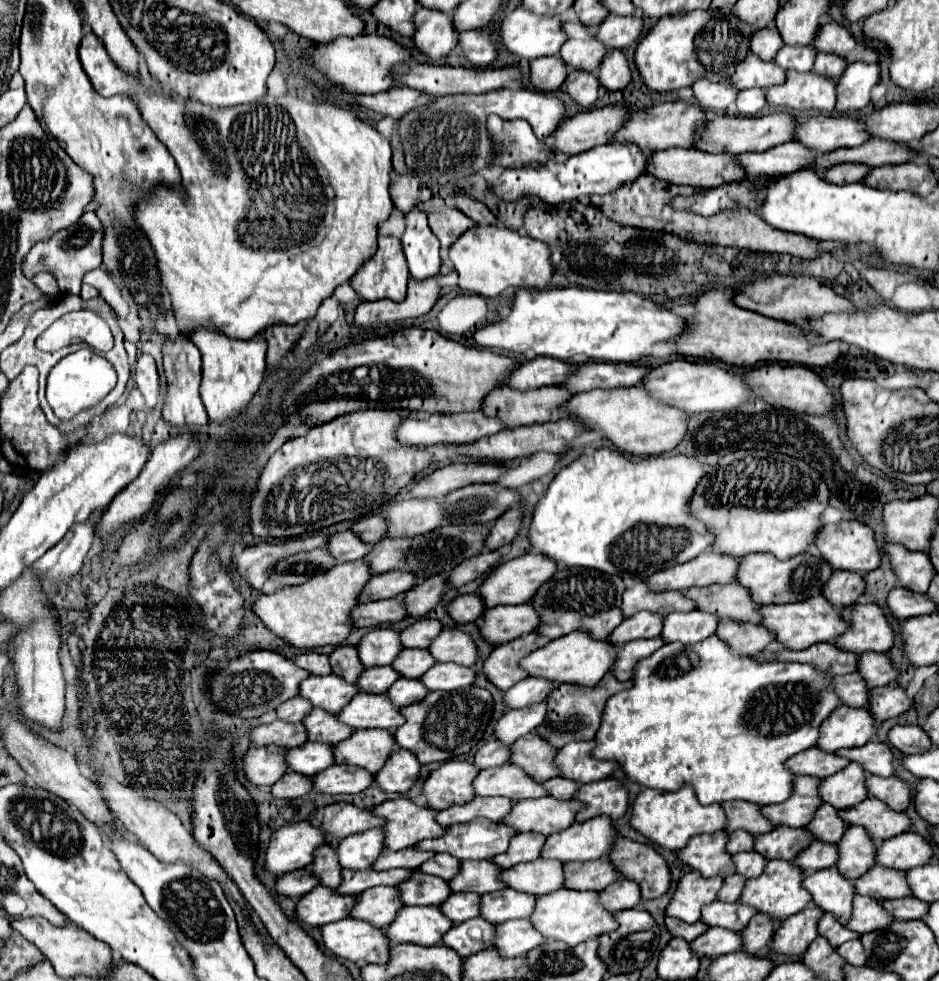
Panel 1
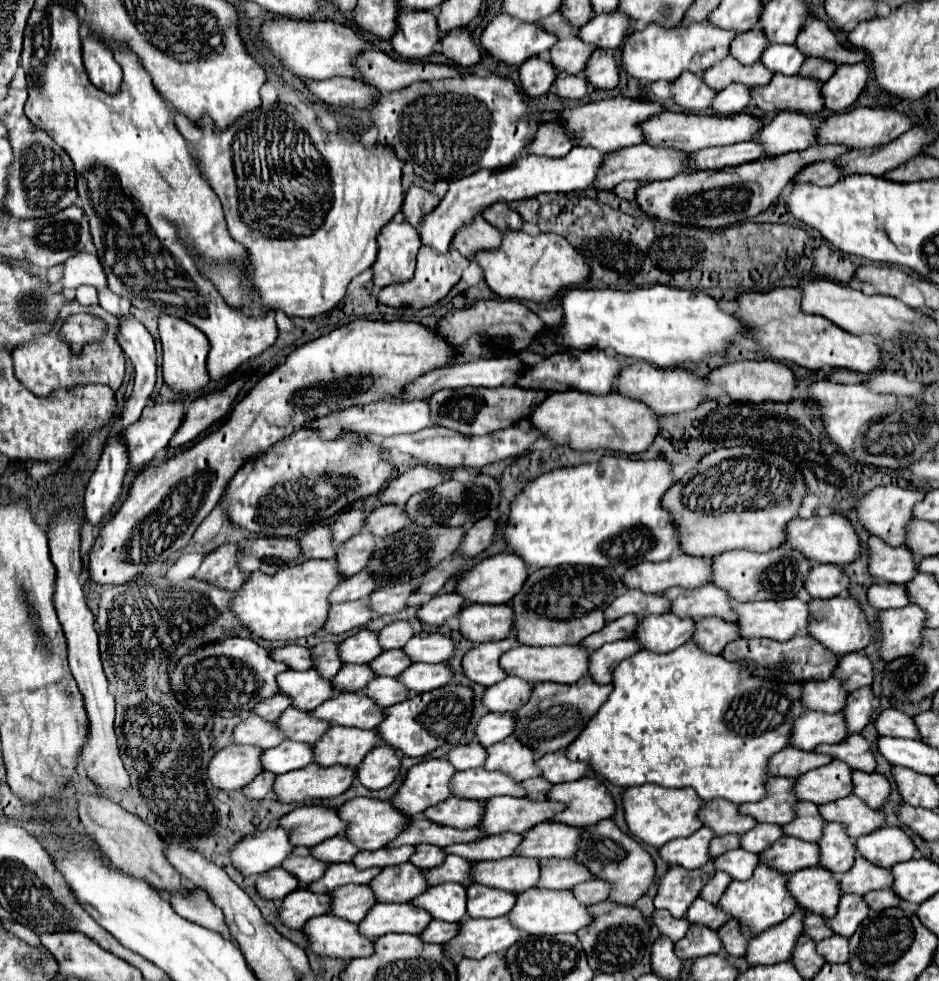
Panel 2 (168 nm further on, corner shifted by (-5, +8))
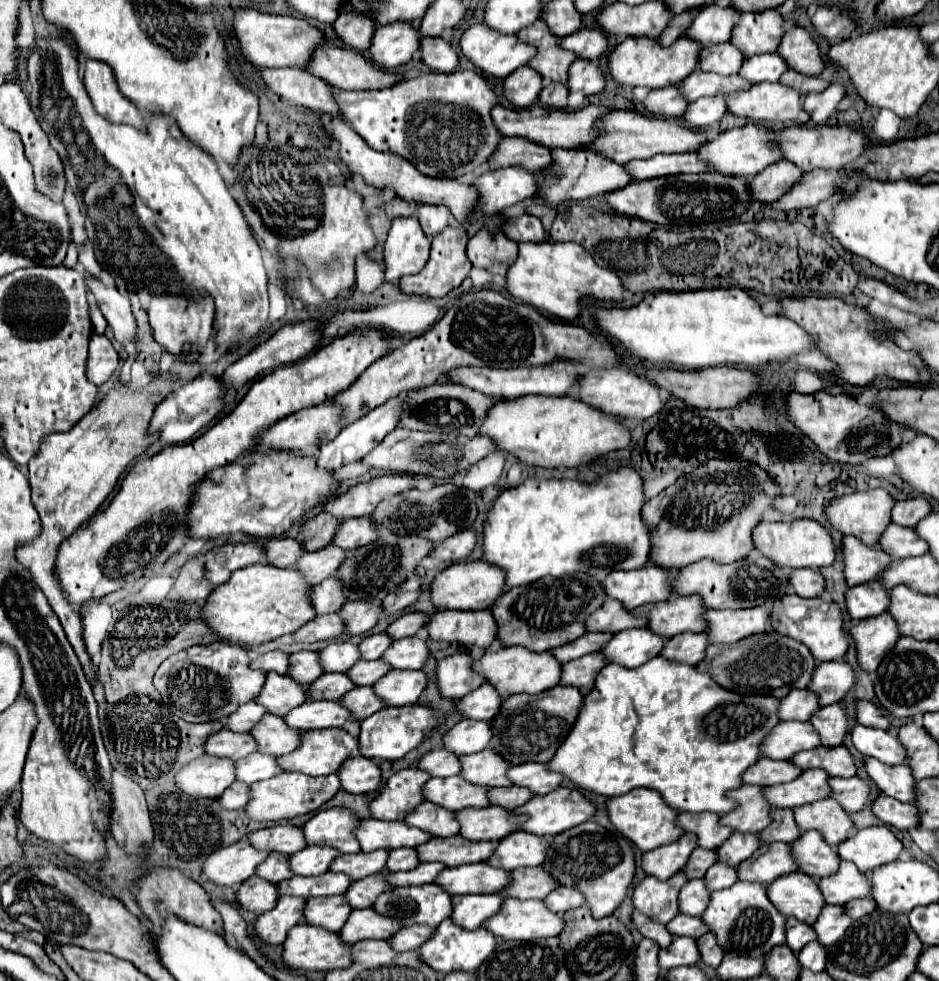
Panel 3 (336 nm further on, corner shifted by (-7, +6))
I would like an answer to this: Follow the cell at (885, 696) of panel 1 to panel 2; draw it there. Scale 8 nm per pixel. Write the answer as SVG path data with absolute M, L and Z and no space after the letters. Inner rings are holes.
M869 686L853 690L851 700L847 700L847 708L843 710L847 716L849 732L851 734L861 732L869 724L877 706L879 706L879 698L875 696L875 692Z

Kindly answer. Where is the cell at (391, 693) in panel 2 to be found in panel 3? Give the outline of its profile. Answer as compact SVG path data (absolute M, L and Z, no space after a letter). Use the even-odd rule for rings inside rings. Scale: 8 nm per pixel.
M367 686L367 688L353 688L349 690L343 698L341 698L341 704L349 710L351 718L361 722L365 716L371 716L375 714L377 710L383 708L383 702L373 694L373 688Z

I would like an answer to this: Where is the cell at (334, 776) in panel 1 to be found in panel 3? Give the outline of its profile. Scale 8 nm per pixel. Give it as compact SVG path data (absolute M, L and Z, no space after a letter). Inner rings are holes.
M283 772L277 774L269 780L255 782L249 786L249 802L245 806L245 812L251 820L255 822L281 822L281 820L291 820L295 816L303 816L309 812L319 810L327 800L331 800L339 792L341 784L335 774L329 776L307 776L307 774L293 774L293 772Z

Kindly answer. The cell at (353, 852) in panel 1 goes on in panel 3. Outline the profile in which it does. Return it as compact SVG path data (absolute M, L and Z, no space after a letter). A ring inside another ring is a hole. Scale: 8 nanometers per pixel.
M307 846L305 850L289 856L289 868L297 876L317 876L329 870L335 856L339 856L339 852L329 846Z

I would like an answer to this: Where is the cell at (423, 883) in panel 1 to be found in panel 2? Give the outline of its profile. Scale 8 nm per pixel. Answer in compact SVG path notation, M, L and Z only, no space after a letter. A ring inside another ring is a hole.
M411 862L383 868L379 878L371 880L371 888L375 888L379 902L411 902L429 886L425 870L415 868Z

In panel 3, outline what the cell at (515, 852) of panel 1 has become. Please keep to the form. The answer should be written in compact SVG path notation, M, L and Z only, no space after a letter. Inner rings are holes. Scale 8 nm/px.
M433 838L417 846L417 856L421 862L441 862L445 866L463 866L473 862L483 862L493 854L495 842L469 842L465 838Z

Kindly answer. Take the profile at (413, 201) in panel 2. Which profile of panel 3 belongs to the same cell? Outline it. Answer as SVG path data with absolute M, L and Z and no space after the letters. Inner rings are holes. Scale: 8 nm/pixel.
M421 204L419 206L419 222L423 232L433 238L435 234L439 234L443 228L447 228L453 218L449 214L449 208L445 206L431 206L431 204Z

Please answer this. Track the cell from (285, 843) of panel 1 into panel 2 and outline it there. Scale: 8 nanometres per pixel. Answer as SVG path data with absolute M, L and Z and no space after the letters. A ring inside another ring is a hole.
M271 826L267 830L255 832L239 842L231 852L231 862L245 876L263 874L267 870L279 868L283 860L293 852L291 834L283 826Z

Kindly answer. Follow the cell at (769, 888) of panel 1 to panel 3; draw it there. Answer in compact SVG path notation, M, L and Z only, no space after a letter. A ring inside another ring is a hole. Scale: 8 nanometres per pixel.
M735 882L733 886L713 892L707 910L701 914L701 920L707 924L709 932L715 934L717 944L725 950L727 956L745 956L761 958L771 948L785 944L785 916L769 902L765 894L765 884L757 882Z

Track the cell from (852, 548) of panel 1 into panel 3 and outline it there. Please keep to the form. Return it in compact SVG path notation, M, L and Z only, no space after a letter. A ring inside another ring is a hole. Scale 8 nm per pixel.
M815 520L791 522L759 522L753 528L755 548L783 568L821 568L835 562L835 546L829 532Z

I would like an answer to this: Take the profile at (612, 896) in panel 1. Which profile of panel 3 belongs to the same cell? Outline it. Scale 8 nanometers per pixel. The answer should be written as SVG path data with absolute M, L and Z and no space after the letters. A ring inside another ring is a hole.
M559 886L555 888L545 900L545 906L551 910L551 912L567 912L571 908L579 908L585 904L585 898L581 898L581 892L579 890L573 890L571 888L565 888L565 886Z

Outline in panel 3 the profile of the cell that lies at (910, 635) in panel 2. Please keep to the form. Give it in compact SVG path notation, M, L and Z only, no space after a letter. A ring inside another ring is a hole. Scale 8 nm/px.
M887 612L873 618L859 620L849 632L857 648L857 662L865 672L877 670L881 658L899 640L897 624Z

